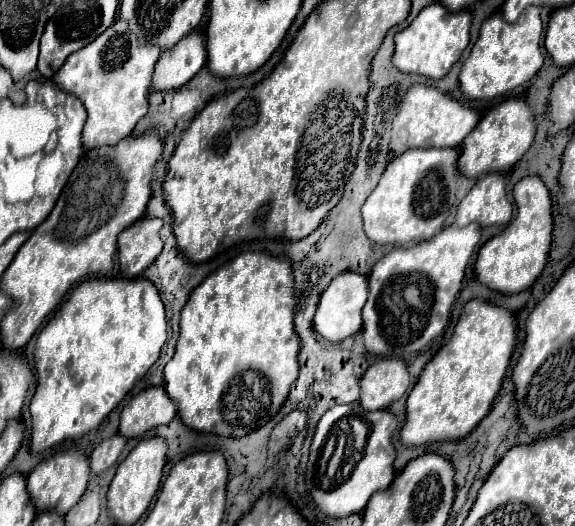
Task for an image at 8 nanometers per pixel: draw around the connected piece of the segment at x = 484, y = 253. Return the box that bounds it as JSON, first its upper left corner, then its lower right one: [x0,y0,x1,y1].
[476,176,552,294]

